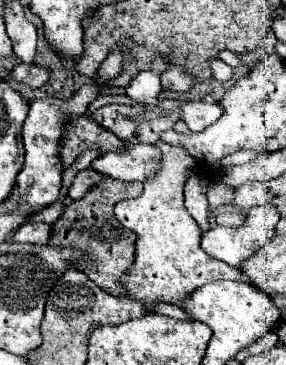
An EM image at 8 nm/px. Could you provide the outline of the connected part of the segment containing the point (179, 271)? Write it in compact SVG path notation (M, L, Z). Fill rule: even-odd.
M156 142L154 146L162 152L162 166L154 176L144 182L144 192L138 198L122 200L114 208L117 220L127 229L136 233L136 260L126 276L124 284L128 296L144 304L146 310L152 310L156 302L178 304L186 294L214 280L230 278L250 282L242 270L230 268L228 264L208 256L200 248L198 222L184 208L184 182L196 172L196 162L182 148Z

